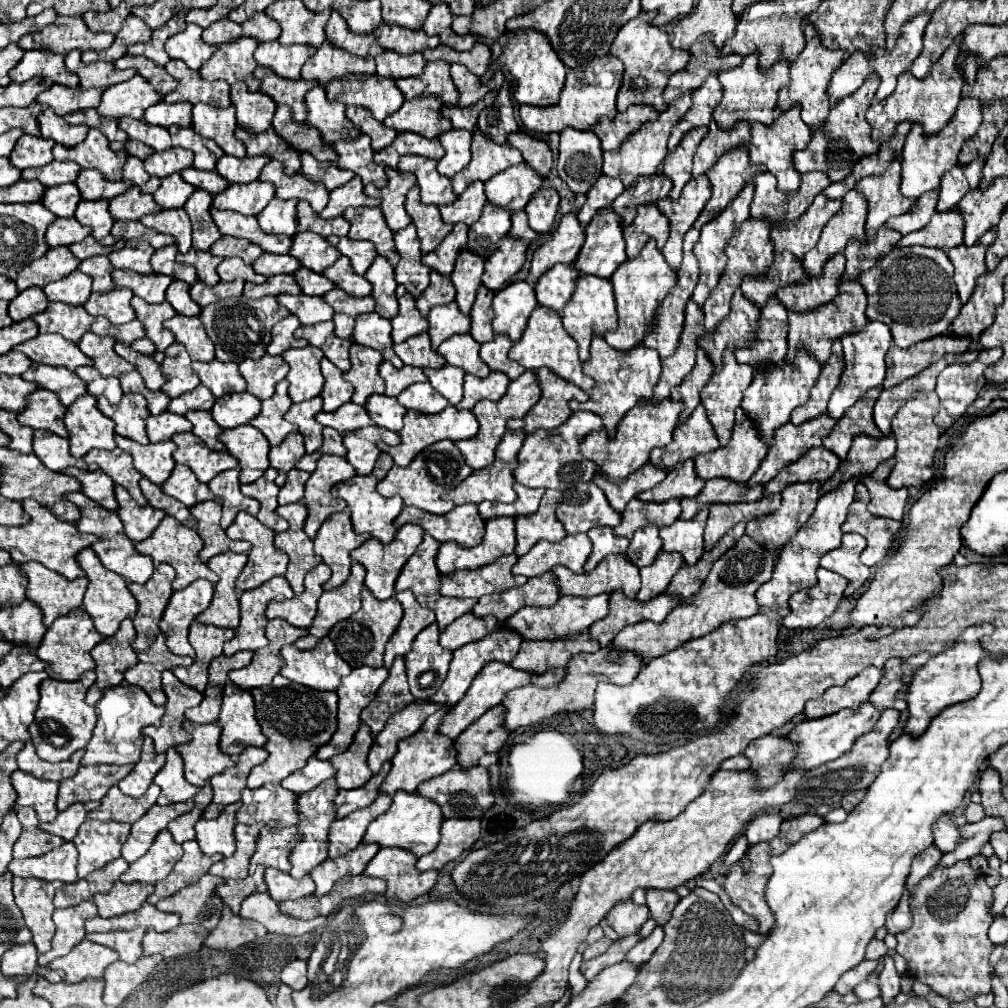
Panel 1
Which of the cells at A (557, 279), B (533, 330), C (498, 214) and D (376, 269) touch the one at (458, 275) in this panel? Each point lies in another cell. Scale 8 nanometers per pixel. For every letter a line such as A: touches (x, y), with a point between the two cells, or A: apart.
A: apart
B: apart
C: touches (474, 253)
D: apart

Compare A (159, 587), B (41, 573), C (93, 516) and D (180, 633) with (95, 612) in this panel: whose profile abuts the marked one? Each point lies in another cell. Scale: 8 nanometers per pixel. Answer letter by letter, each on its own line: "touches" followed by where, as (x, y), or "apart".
A: touches (135, 597)
B: touches (85, 590)
C: touches (106, 567)
D: apart

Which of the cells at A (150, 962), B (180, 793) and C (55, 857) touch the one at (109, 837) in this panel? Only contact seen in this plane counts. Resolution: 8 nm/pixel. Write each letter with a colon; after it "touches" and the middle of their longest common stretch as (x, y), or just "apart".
A: apart
B: apart
C: touches (77, 858)

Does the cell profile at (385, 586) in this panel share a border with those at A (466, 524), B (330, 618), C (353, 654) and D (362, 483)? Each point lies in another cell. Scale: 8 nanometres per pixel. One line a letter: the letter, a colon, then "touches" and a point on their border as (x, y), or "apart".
A: touches (413, 523)
B: touches (364, 568)
C: touches (375, 596)
D: touches (382, 541)

